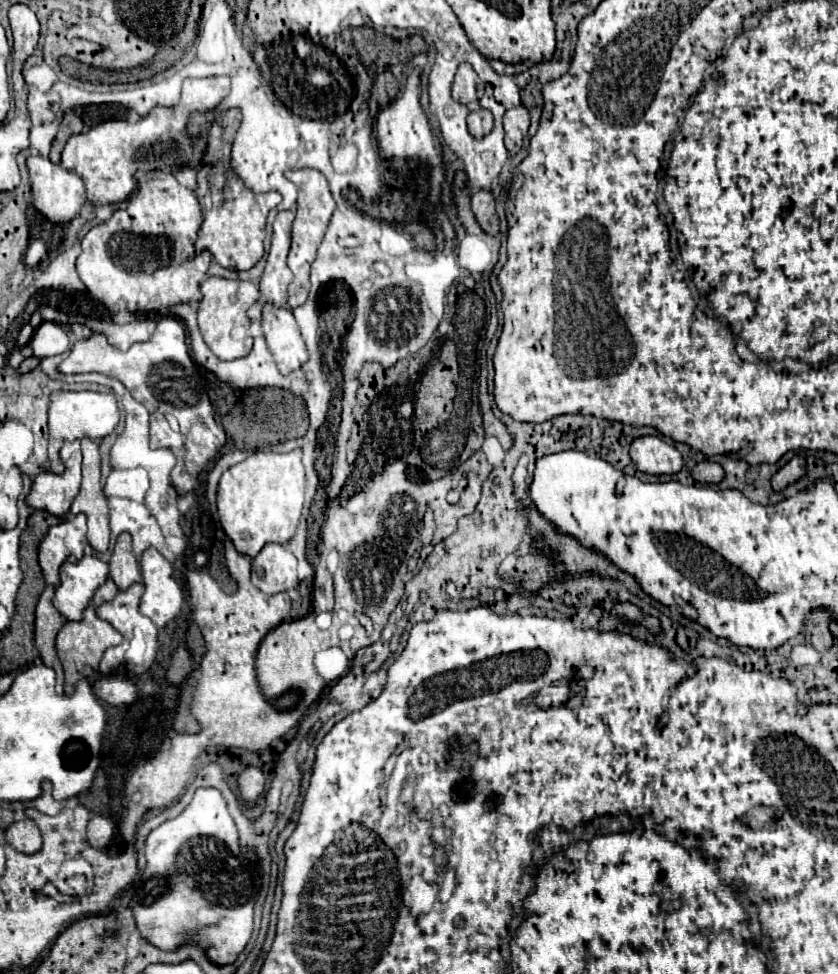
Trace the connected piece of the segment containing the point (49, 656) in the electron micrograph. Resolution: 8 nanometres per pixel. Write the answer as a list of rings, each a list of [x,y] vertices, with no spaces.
[[[48,586],[42,592],[38,608],[36,608],[36,632],[34,632],[36,634],[36,646],[38,646],[40,656],[48,668],[50,668],[50,662],[60,662],[58,654],[56,654],[54,640],[66,622],[64,616],[54,608],[52,596],[54,596],[54,588]]]

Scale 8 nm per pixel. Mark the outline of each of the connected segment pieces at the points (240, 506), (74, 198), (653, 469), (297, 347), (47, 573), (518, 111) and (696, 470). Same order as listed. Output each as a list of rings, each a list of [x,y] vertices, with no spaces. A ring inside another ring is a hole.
[[[296,448],[288,454],[254,452],[222,474],[218,486],[220,524],[240,554],[254,558],[268,542],[288,544],[294,538],[303,517],[304,503],[309,500],[305,493],[310,478],[306,474],[313,473],[308,472],[304,452]]]
[[[28,156],[26,164],[28,164],[28,170],[30,170],[30,184],[32,184],[32,192],[34,192],[34,206],[48,220],[52,220],[56,224],[70,222],[72,218],[76,218],[80,214],[82,204],[86,202],[84,180],[76,172],[66,170],[62,164],[54,164],[54,162],[50,162],[50,158],[44,158],[44,156]]]
[[[640,436],[630,446],[630,458],[646,474],[678,474],[682,470],[680,452],[658,436]]]
[[[266,304],[262,310],[262,328],[280,374],[288,376],[308,360],[308,350],[292,310]]]
[[[76,514],[66,518],[64,522],[52,526],[46,538],[40,544],[40,568],[48,584],[58,586],[60,576],[58,570],[68,556],[82,558],[86,548],[86,518],[84,514]]]
[[[516,106],[516,108],[510,108],[506,110],[504,114],[504,132],[506,132],[506,148],[510,154],[516,154],[520,152],[522,148],[522,140],[528,132],[528,126],[530,126],[530,112],[526,106]]]
[[[700,462],[692,468],[692,478],[702,484],[720,484],[724,478],[724,470],[716,462]]]

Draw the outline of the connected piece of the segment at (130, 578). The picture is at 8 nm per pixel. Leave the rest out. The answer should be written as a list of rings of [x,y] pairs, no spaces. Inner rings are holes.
[[[120,534],[110,558],[110,578],[116,582],[120,590],[126,590],[128,586],[142,582],[140,564],[136,562],[132,554],[132,540],[128,534]]]

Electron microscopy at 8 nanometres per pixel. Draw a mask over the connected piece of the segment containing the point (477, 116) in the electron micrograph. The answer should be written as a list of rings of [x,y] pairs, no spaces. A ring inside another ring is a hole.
[[[478,108],[468,114],[468,132],[476,138],[486,136],[492,130],[492,114],[484,108]]]

